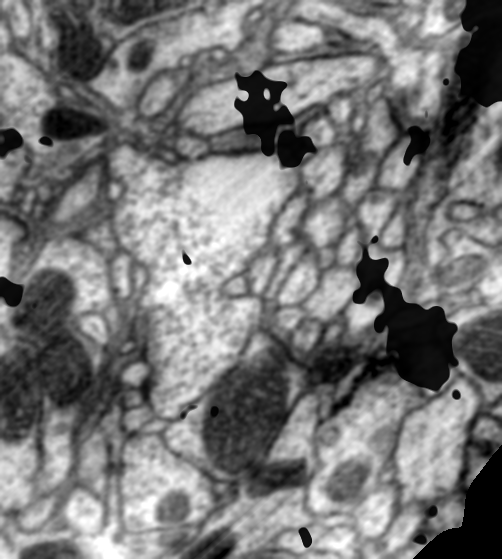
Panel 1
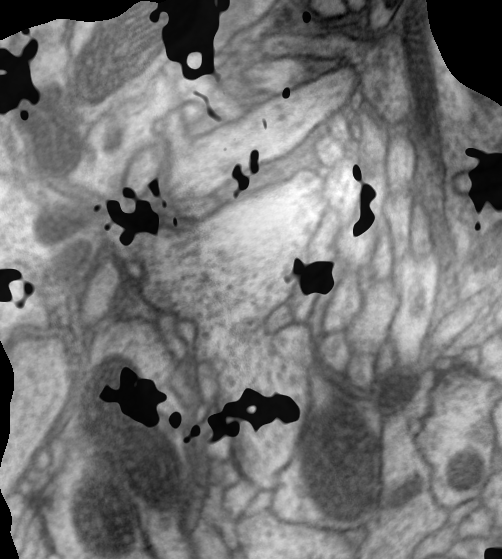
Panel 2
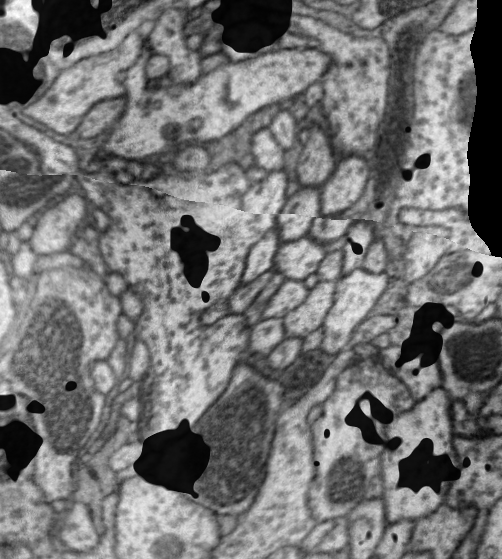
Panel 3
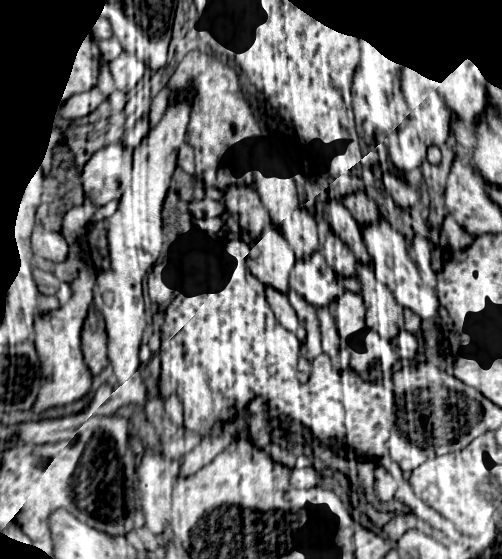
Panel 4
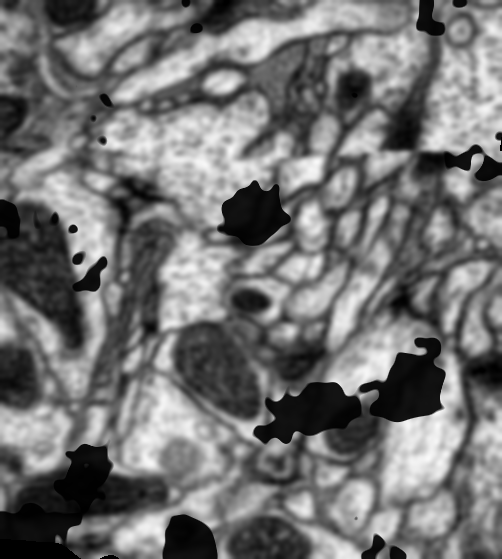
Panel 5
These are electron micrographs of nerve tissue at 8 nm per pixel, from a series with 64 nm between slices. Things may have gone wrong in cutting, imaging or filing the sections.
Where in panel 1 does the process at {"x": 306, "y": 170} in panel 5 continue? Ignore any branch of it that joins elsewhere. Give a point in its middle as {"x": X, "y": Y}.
{"x": 325, "y": 173}

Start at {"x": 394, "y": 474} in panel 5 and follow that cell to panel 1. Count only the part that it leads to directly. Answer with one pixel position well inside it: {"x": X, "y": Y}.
{"x": 430, "y": 458}

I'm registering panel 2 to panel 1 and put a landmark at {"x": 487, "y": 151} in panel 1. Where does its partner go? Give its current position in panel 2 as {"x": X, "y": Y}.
{"x": 460, "y": 117}

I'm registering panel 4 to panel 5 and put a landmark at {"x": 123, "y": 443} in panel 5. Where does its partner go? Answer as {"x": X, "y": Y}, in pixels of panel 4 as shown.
{"x": 458, "y": 526}

